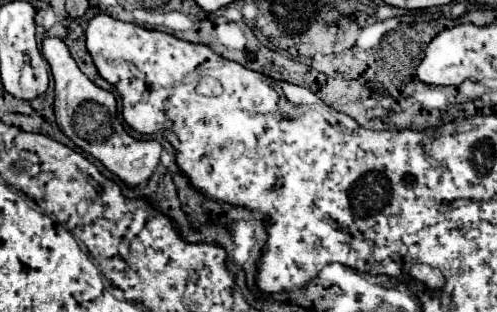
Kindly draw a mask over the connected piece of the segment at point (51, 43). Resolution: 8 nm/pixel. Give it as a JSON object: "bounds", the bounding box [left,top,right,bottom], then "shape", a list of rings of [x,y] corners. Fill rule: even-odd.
{"bounds":[41,37,161,185],"shape":[[[45,37],[41,43],[41,51],[45,59],[51,65],[51,75],[55,83],[55,117],[57,125],[61,131],[85,153],[93,155],[99,159],[113,175],[123,179],[127,185],[143,185],[159,165],[159,155],[161,155],[161,143],[151,139],[151,141],[139,141],[131,137],[121,121],[117,119],[117,101],[115,97],[99,89],[95,83],[87,79],[87,75],[81,73],[77,63],[73,61],[67,45],[59,37]]]}

